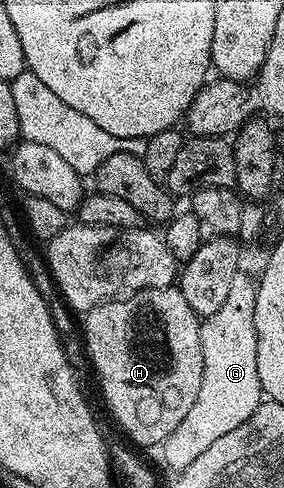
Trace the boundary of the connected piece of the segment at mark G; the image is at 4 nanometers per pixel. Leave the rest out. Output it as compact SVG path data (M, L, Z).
M247 272L236 274L222 308L218 308L218 312L214 312L214 316L201 321L202 388L198 388L198 400L194 400L190 412L186 412L182 424L178 424L178 428L174 428L174 432L170 432L170 436L162 443L164 462L172 469L172 472L190 468L190 464L194 464L194 460L198 460L198 456L202 456L202 452L206 452L206 448L210 448L210 444L215 444L219 438L226 436L226 432L238 428L238 424L246 424L246 420L250 420L250 416L254 416L254 412L261 404L262 391L258 380L258 336L254 328L257 285L257 279L253 275L251 278Z

